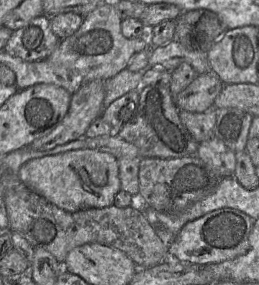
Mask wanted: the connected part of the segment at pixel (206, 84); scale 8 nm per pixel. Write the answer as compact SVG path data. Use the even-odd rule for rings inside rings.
M212 71L198 75L174 97L175 105L179 110L193 113L209 111L223 87L223 82Z

